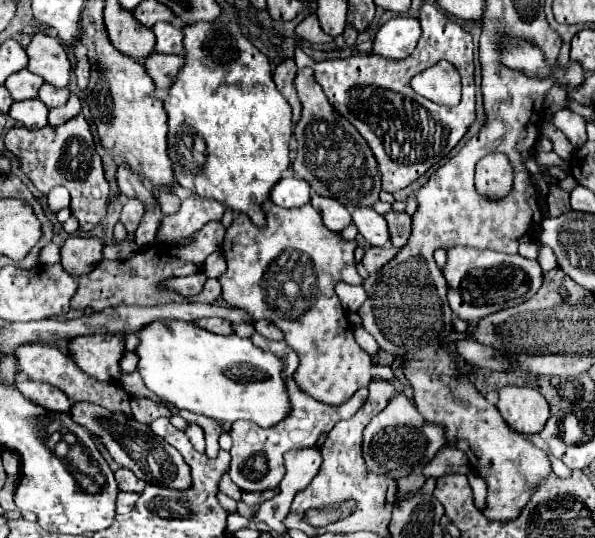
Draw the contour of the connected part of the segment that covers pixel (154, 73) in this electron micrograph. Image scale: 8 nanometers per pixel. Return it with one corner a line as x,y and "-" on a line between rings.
152,54
146,58
146,70
156,82
156,88
168,92
170,86
176,82
180,70
184,68
184,56
168,56
168,54

